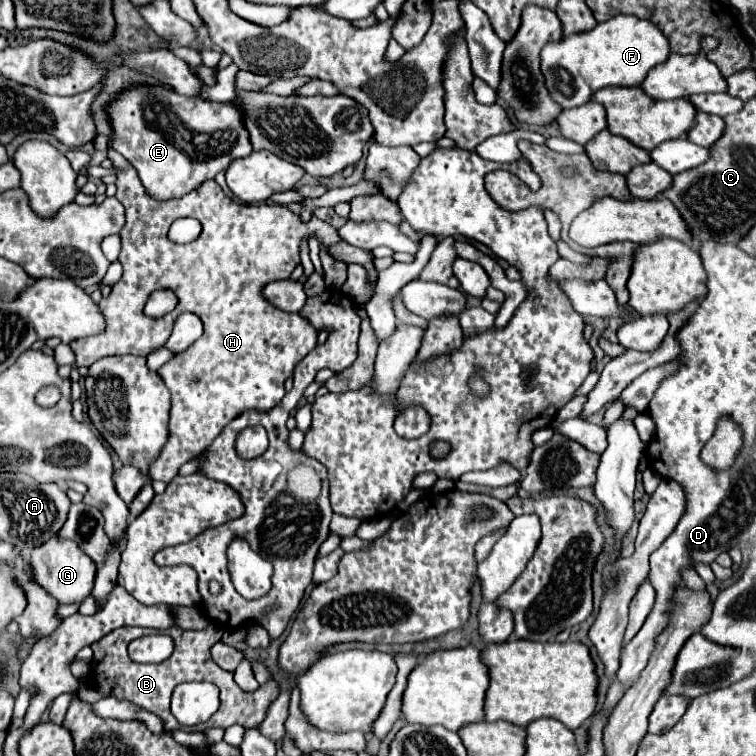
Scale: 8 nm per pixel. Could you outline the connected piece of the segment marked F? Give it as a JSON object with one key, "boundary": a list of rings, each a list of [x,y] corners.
{"boundary":[[[619,14],[597,24],[593,30],[569,34],[559,42],[545,44],[541,50],[541,72],[549,96],[565,110],[589,102],[591,94],[605,86],[639,86],[647,72],[665,62],[667,56],[669,42],[653,22]]]}

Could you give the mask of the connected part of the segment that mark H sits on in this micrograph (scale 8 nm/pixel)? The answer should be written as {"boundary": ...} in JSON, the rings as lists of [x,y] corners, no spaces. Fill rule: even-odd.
{"boundary":[[[111,148],[109,158],[113,166],[121,168],[115,182],[117,186],[115,196],[125,206],[125,226],[119,232],[121,238],[119,262],[123,264],[123,276],[111,288],[109,296],[99,302],[101,312],[107,318],[105,332],[93,338],[75,340],[69,346],[77,356],[77,366],[89,368],[93,362],[105,356],[117,356],[117,354],[149,356],[153,350],[165,346],[177,316],[183,312],[193,312],[203,320],[205,326],[203,336],[195,344],[191,344],[185,352],[175,354],[173,360],[169,360],[158,370],[165,386],[171,392],[171,418],[169,418],[169,438],[161,448],[161,454],[149,464],[149,478],[171,482],[177,476],[177,470],[185,462],[189,462],[193,454],[203,452],[205,446],[209,446],[221,434],[221,430],[241,412],[247,410],[267,412],[273,406],[277,406],[277,402],[281,402],[281,398],[285,396],[285,380],[293,374],[297,362],[317,346],[319,332],[301,314],[285,312],[265,302],[265,298],[261,296],[261,288],[271,280],[289,278],[289,274],[301,264],[299,246],[303,240],[315,236],[321,248],[327,254],[331,254],[329,248],[333,244],[339,244],[341,238],[337,238],[337,228],[333,228],[331,224],[315,216],[307,224],[301,224],[297,214],[293,214],[289,208],[279,204],[265,204],[265,202],[237,204],[233,198],[223,194],[223,190],[215,180],[203,182],[197,190],[185,194],[185,198],[157,202],[147,196],[141,180],[137,178],[135,168],[119,152]],[[183,216],[201,220],[203,232],[191,244],[173,244],[167,238],[167,230],[173,220]],[[159,288],[173,290],[179,298],[179,304],[173,312],[169,312],[163,318],[149,318],[143,314],[143,306],[149,294]]]}

